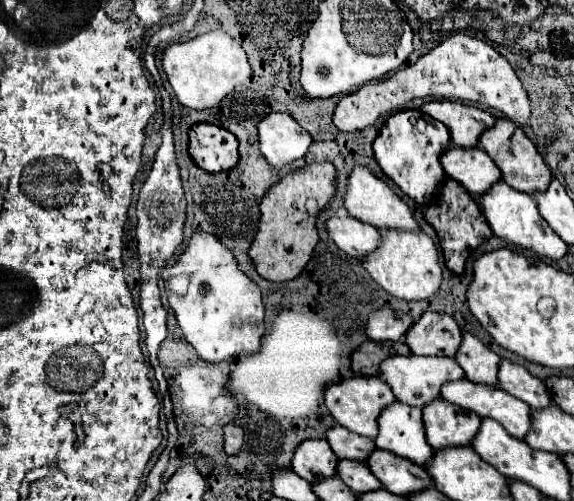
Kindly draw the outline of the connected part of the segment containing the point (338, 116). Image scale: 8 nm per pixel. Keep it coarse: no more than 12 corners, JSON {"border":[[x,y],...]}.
{"border":[[458,33],[342,97],[332,123],[358,131],[414,99],[460,99],[530,119],[510,63]]}

